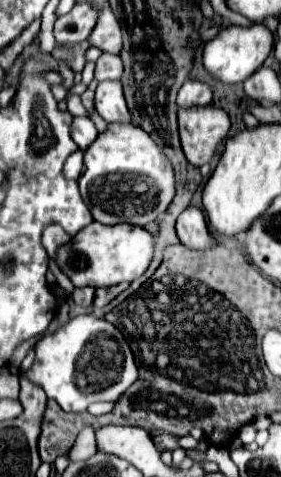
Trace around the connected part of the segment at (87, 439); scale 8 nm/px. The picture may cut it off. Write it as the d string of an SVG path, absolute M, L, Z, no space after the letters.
M85 427L73 449L69 451L69 461L83 461L83 459L89 459L93 453L97 453L97 445L95 445L95 431L91 427Z

